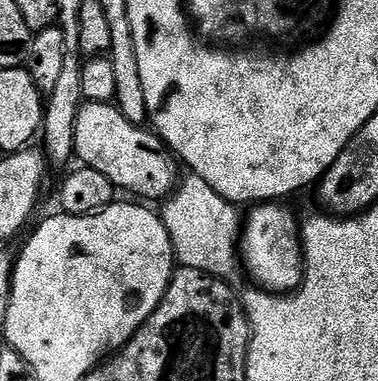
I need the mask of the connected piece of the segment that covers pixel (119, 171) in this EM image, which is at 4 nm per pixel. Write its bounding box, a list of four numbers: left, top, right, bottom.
[74,103,178,203]

